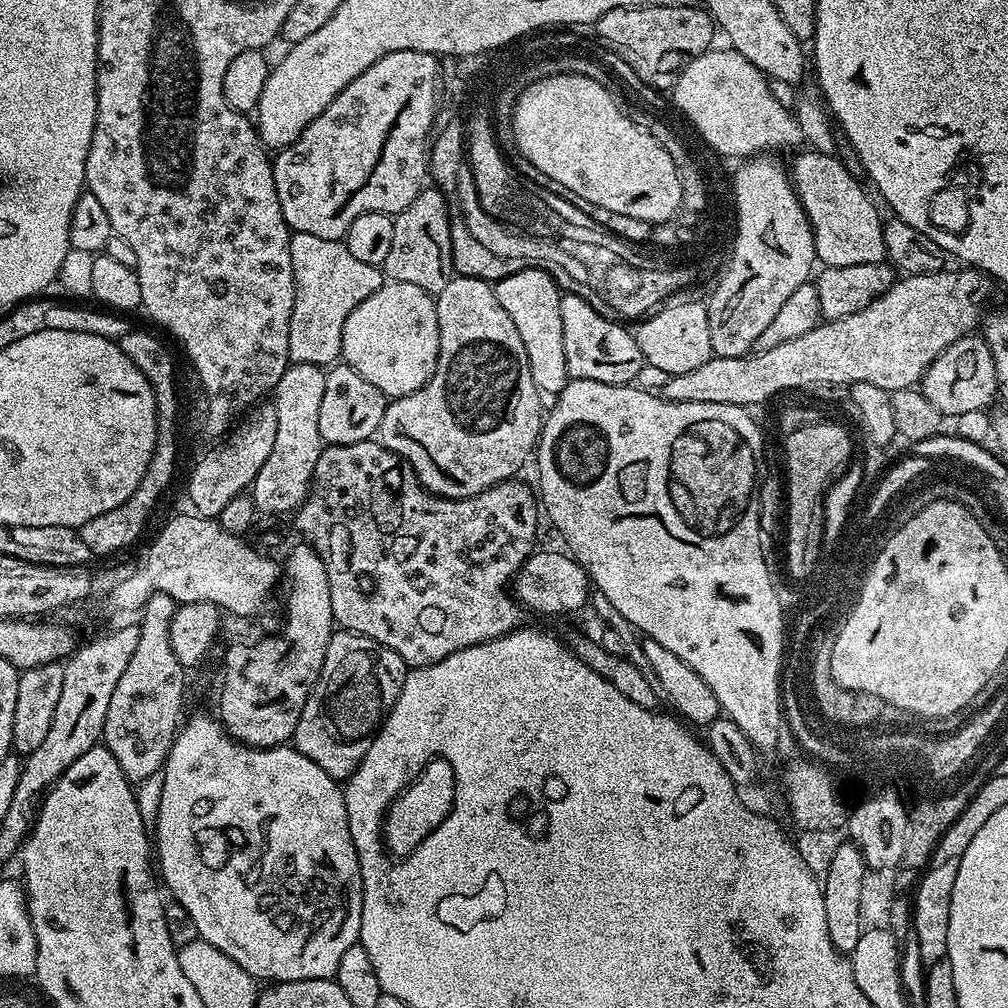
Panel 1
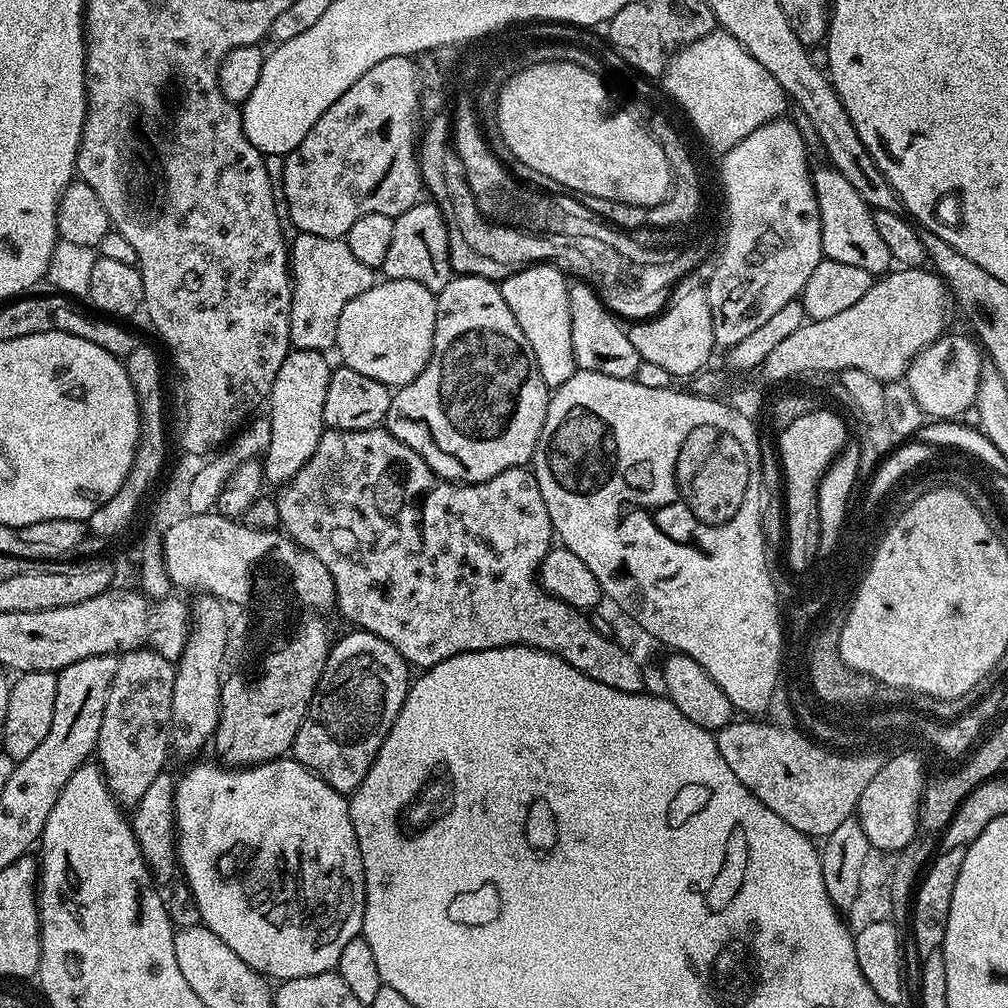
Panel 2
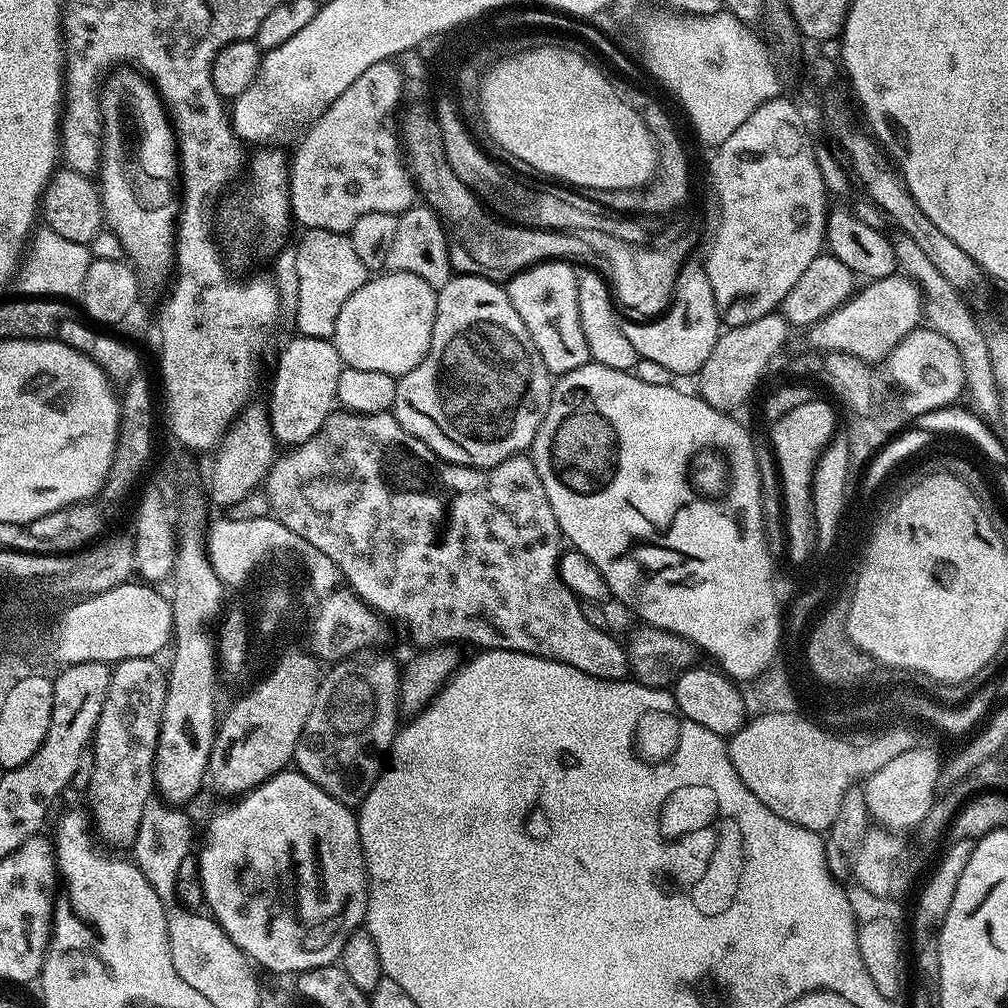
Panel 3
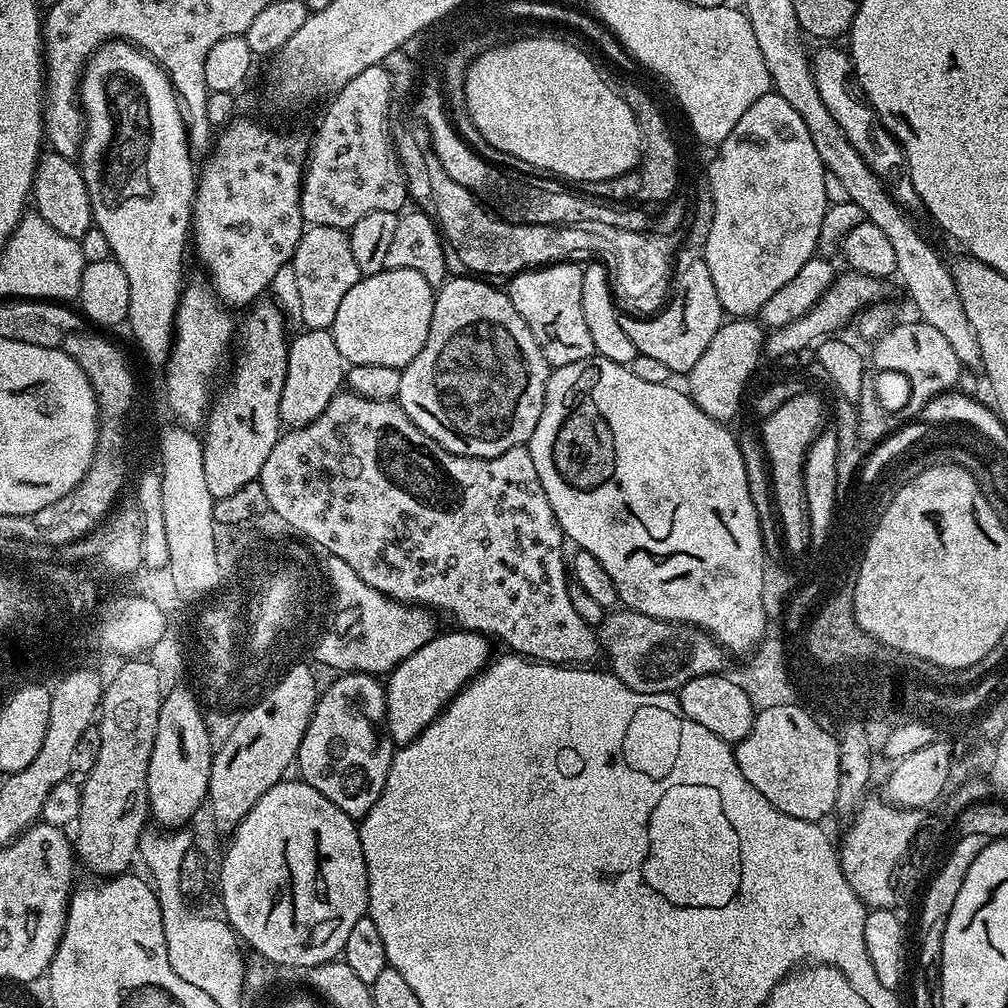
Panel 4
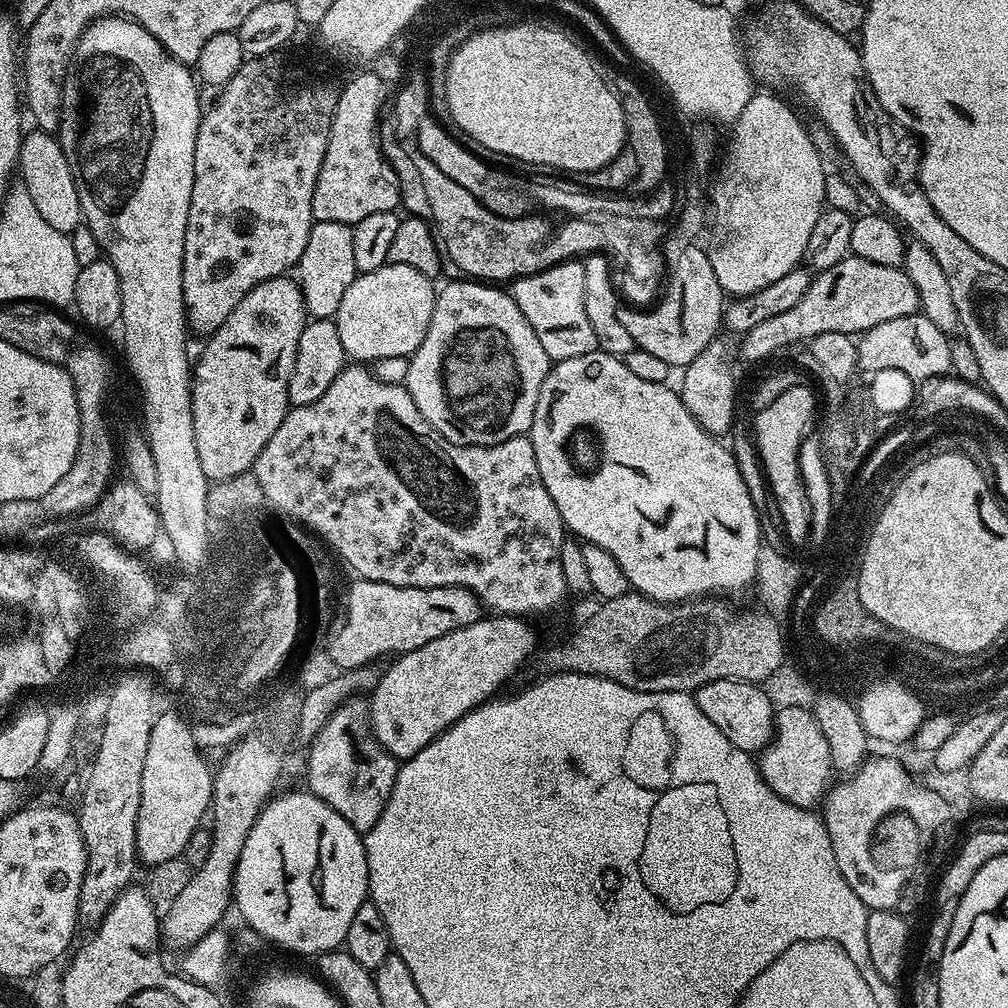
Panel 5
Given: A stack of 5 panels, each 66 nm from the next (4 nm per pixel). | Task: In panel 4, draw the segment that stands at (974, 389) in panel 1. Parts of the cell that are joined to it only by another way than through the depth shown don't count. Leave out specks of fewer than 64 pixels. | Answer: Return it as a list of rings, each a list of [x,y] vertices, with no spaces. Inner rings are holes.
[[[923,322],[916,324],[896,324],[880,333],[875,337],[870,352],[870,360],[877,364],[884,372],[897,372],[900,376],[908,379],[908,384],[912,387],[912,392],[916,395],[916,400],[908,404],[910,411],[920,414],[924,404],[930,402],[935,396],[943,392],[951,392],[957,387],[960,380],[962,366],[958,362],[958,354],[954,354],[954,349],[950,347],[950,342],[934,330],[934,326]],[[896,324],[896,325],[895,325]]]

